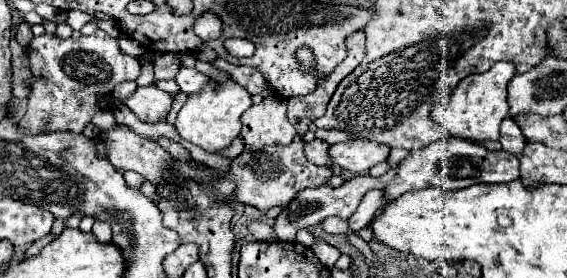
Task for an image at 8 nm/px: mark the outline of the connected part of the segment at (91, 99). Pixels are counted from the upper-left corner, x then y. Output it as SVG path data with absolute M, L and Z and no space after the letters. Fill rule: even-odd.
M44 20L44 36L32 38L28 46L28 60L32 72L32 86L28 96L28 110L20 120L24 132L44 132L44 130L68 130L82 132L90 122L94 110L98 110L98 100L102 94L110 94L116 84L124 80L136 80L140 74L138 58L122 54L118 40L102 30L80 38L56 38L56 24Z

